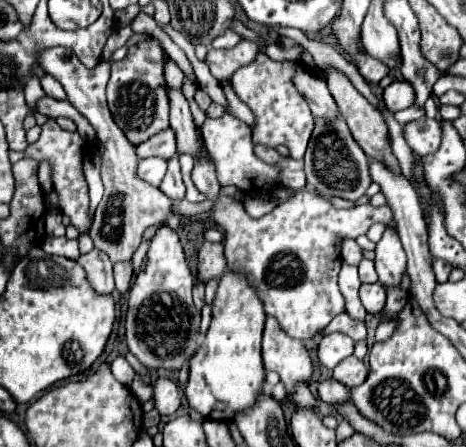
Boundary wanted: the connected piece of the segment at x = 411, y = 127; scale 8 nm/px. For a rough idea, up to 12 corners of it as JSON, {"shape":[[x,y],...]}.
{"shape":[[422,117],[404,123],[408,147],[420,157],[436,151],[442,129]]}

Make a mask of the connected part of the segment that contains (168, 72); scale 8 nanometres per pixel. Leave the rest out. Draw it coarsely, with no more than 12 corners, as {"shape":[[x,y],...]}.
{"shape":[[170,59],[164,65],[164,75],[170,87],[182,87],[184,73]]}

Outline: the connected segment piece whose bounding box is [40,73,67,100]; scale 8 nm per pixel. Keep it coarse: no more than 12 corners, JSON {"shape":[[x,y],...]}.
{"shape":[[52,75],[40,79],[46,95],[66,100],[62,85]]}

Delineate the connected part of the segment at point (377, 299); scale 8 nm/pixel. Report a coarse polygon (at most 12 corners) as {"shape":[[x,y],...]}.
{"shape":[[382,283],[362,285],[360,299],[368,313],[384,309],[386,289]]}

